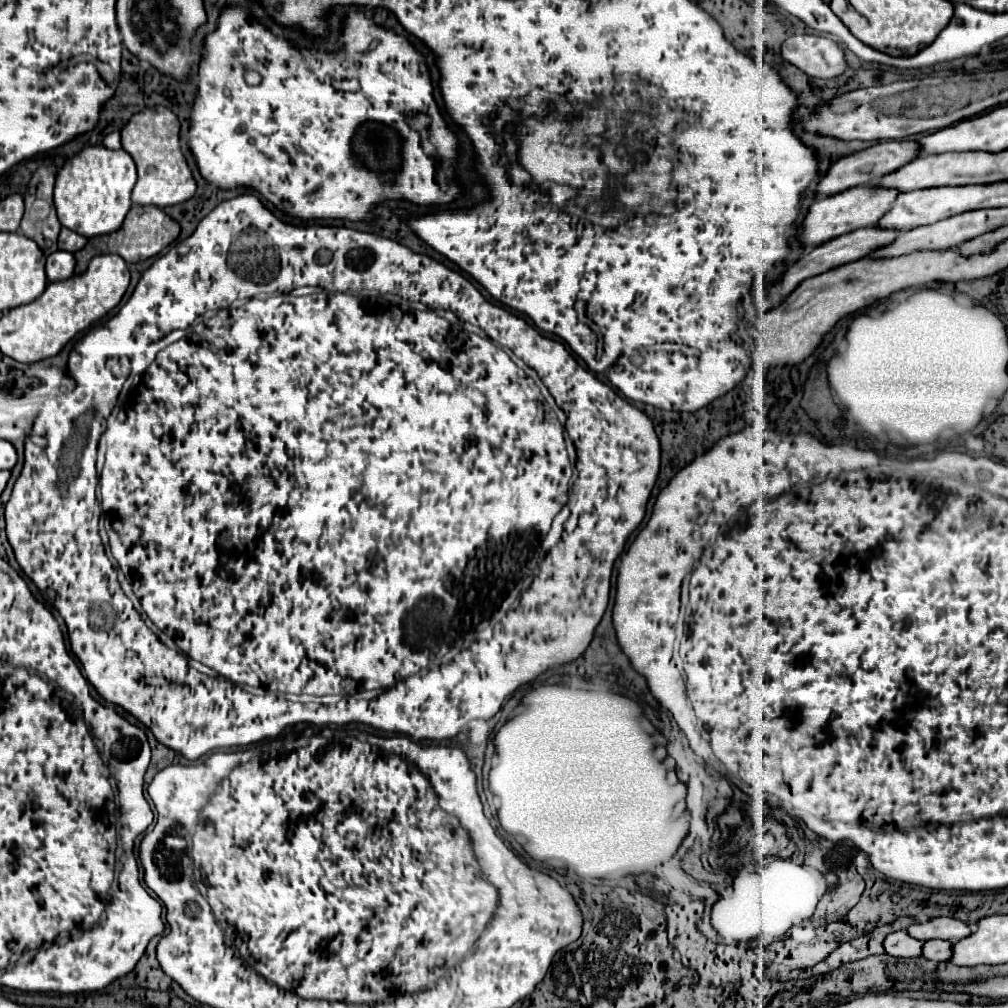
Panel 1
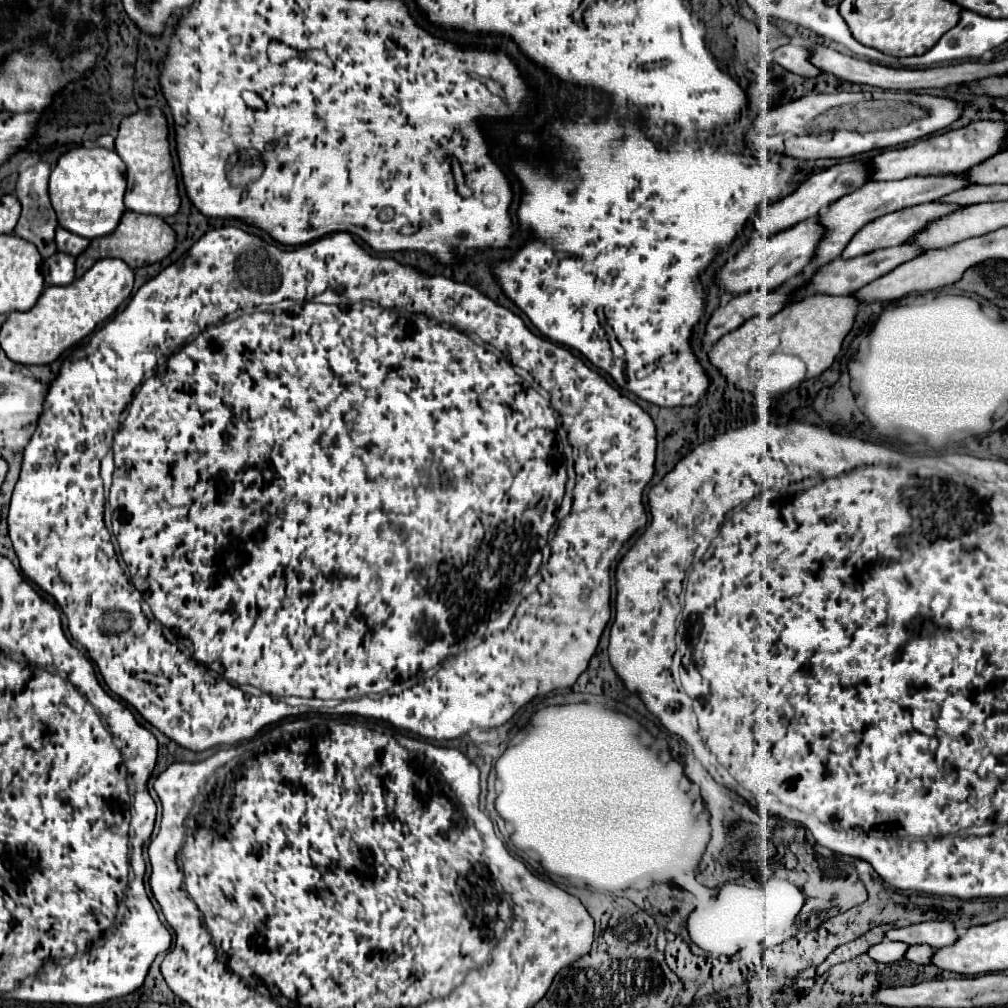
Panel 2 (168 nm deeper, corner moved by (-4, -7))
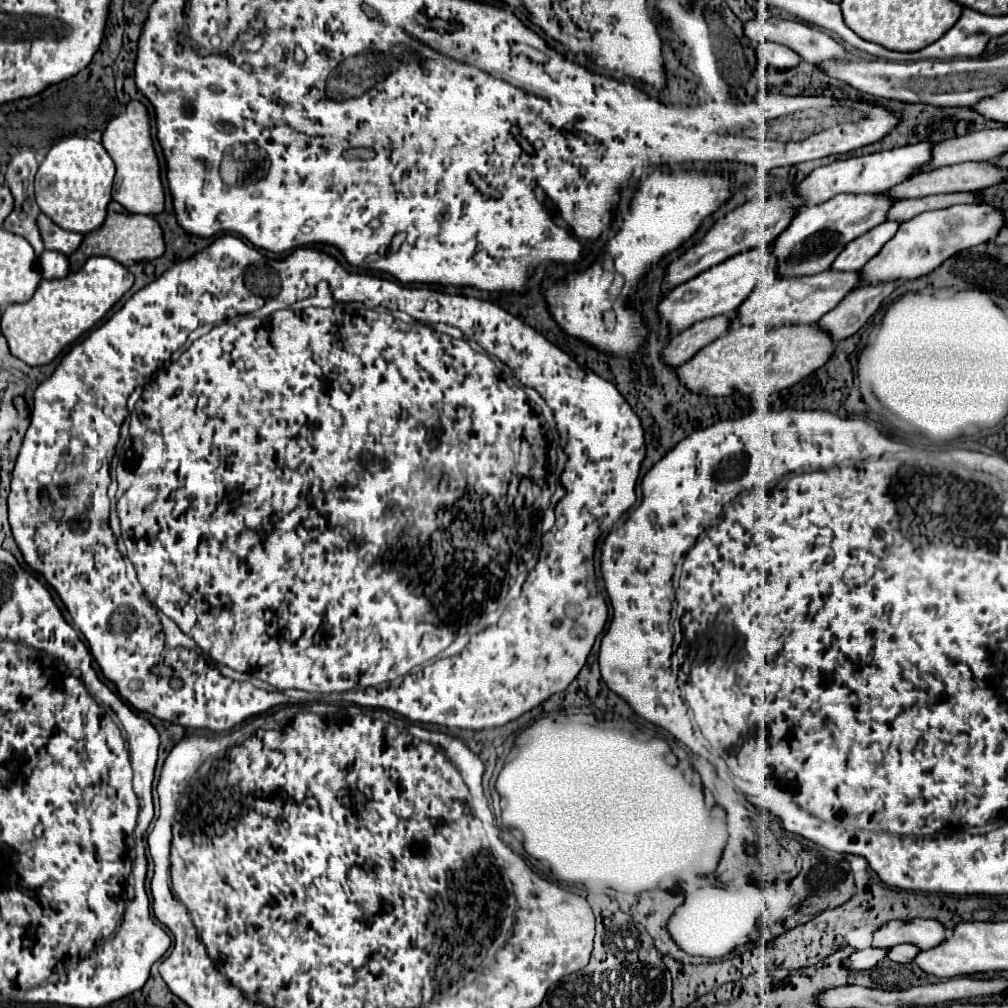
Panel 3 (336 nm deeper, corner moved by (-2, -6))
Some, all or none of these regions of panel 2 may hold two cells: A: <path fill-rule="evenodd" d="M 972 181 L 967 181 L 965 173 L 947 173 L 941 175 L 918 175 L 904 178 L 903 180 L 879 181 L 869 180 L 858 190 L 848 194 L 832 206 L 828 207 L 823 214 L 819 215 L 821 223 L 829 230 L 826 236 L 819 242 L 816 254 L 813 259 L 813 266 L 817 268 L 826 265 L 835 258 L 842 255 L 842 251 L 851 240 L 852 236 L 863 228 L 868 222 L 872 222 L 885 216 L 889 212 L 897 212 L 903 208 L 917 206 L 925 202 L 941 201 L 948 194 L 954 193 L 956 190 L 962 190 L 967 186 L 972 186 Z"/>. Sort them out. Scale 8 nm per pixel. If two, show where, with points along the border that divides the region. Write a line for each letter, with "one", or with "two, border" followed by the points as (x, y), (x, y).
A: one

